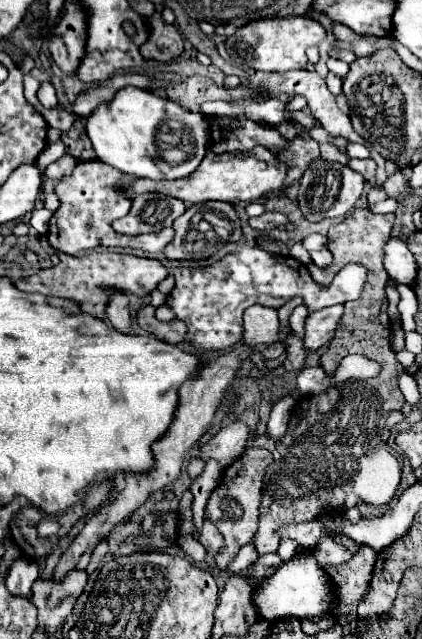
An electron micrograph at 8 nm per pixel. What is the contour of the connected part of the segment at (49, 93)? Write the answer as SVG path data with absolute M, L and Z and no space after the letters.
M45 81L45 83L41 83L41 87L39 87L39 91L37 91L37 97L39 97L39 101L41 101L41 105L45 107L45 109L55 109L57 107L57 95L55 95L55 87L49 83L49 81Z

